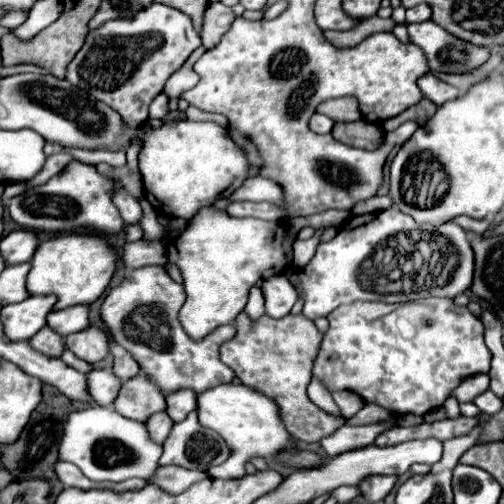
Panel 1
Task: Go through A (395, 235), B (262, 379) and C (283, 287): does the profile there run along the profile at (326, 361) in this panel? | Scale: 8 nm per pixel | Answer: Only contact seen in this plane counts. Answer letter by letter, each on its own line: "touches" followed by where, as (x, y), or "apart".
A: touches (389, 303)
B: touches (316, 356)
C: apart

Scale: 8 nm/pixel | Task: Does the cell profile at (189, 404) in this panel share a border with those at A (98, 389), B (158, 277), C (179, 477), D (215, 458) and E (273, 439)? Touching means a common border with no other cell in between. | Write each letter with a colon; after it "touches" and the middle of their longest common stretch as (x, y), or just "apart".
A: apart
B: touches (182, 389)
C: apart
D: touches (186, 416)
E: touches (197, 401)

